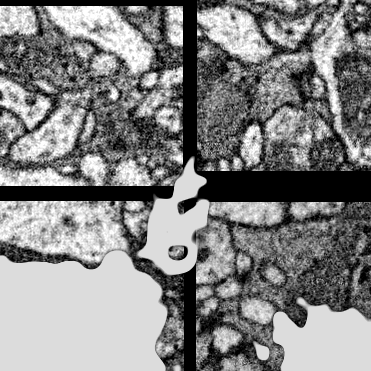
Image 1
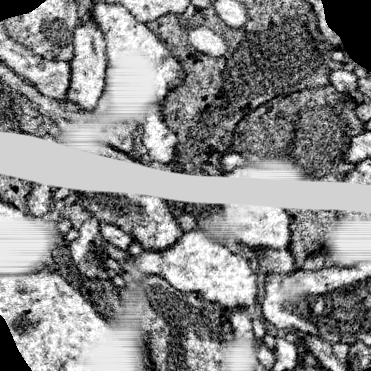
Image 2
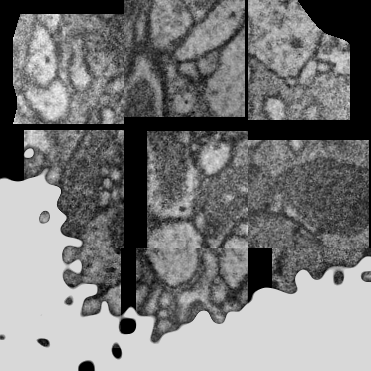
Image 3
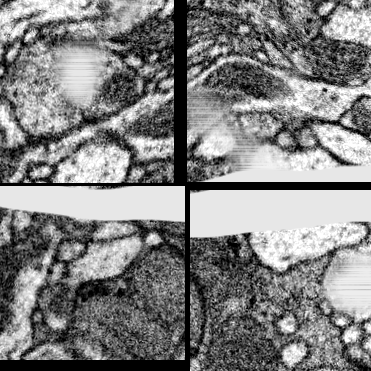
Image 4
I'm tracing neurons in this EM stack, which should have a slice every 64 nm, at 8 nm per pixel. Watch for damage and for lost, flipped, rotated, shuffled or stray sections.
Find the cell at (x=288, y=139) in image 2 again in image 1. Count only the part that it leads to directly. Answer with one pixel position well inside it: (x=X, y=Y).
(x=204, y=124)

